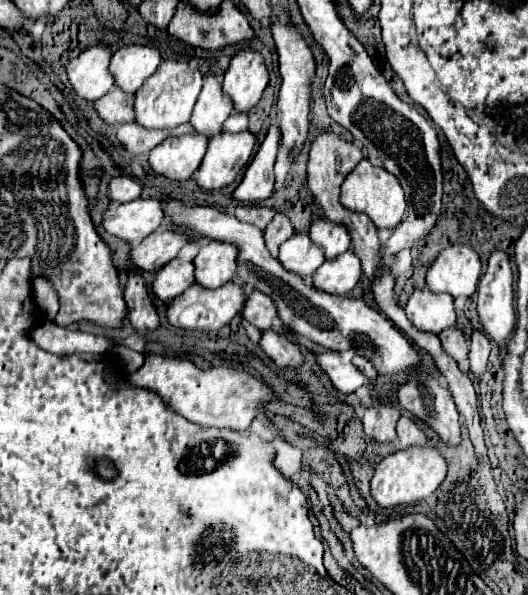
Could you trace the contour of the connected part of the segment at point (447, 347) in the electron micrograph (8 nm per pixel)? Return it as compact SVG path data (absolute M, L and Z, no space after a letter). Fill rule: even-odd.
M452 329L452 331L442 331L440 333L440 341L442 341L442 349L454 359L454 361L464 361L468 359L468 343L462 335L462 331Z

